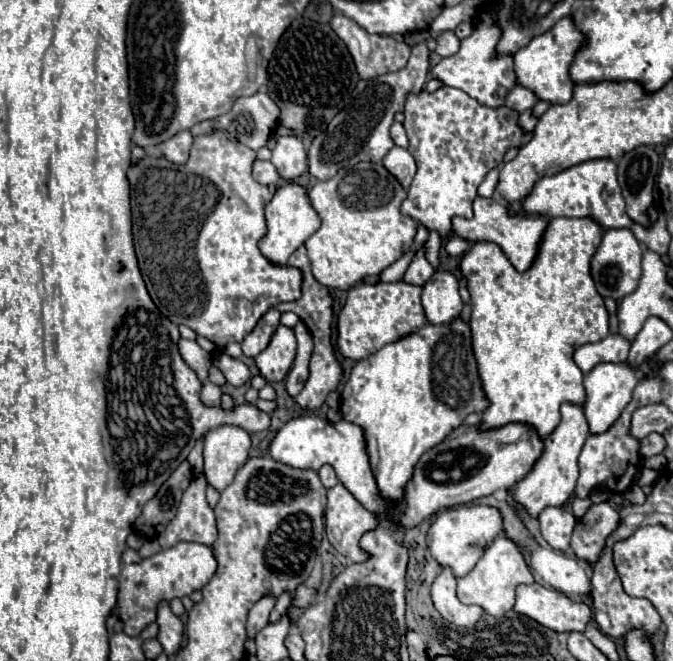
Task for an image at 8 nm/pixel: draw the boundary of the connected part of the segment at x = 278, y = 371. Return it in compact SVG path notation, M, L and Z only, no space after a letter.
M279 325L267 349L255 357L259 373L267 383L277 383L285 379L285 375L293 365L295 349L297 349L297 341L295 341L293 329Z

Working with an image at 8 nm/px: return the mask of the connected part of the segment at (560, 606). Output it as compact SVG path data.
M539 583L519 585L513 609L553 631L585 631L585 625L591 621L587 603L573 601L565 593Z

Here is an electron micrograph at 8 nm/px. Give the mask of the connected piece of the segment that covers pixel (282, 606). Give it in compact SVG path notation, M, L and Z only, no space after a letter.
M289 591L281 593L281 595L277 597L277 605L275 605L275 609L273 609L273 613L271 613L269 621L277 621L277 619L279 619L279 617L281 617L281 615L287 611L289 603L291 603L291 595L289 595Z

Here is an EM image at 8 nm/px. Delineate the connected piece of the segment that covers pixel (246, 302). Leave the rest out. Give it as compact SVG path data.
M217 129L193 139L185 165L147 155L127 171L133 193L131 213L135 251L153 303L169 321L191 327L197 335L207 337L221 349L231 341L241 343L271 307L301 297L303 273L297 267L275 265L259 251L259 241L265 237L267 229L263 209L273 195L265 185L253 179L253 161L253 149L229 139L225 131Z

